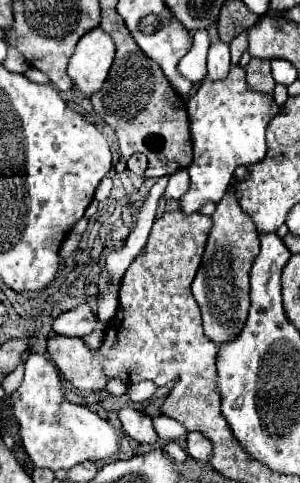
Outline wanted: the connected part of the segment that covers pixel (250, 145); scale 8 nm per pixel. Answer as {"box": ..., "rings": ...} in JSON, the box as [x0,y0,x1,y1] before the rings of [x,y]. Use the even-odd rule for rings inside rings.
{"box":[181,65,277,213],"rings":[[[231,65],[231,71],[223,81],[205,79],[201,83],[199,91],[187,101],[195,161],[187,169],[191,175],[191,187],[181,197],[181,209],[185,213],[199,211],[207,201],[221,201],[233,181],[233,171],[239,165],[255,165],[263,161],[263,155],[267,153],[265,129],[277,115],[277,109],[273,97],[249,91],[245,71],[239,65]]]}

